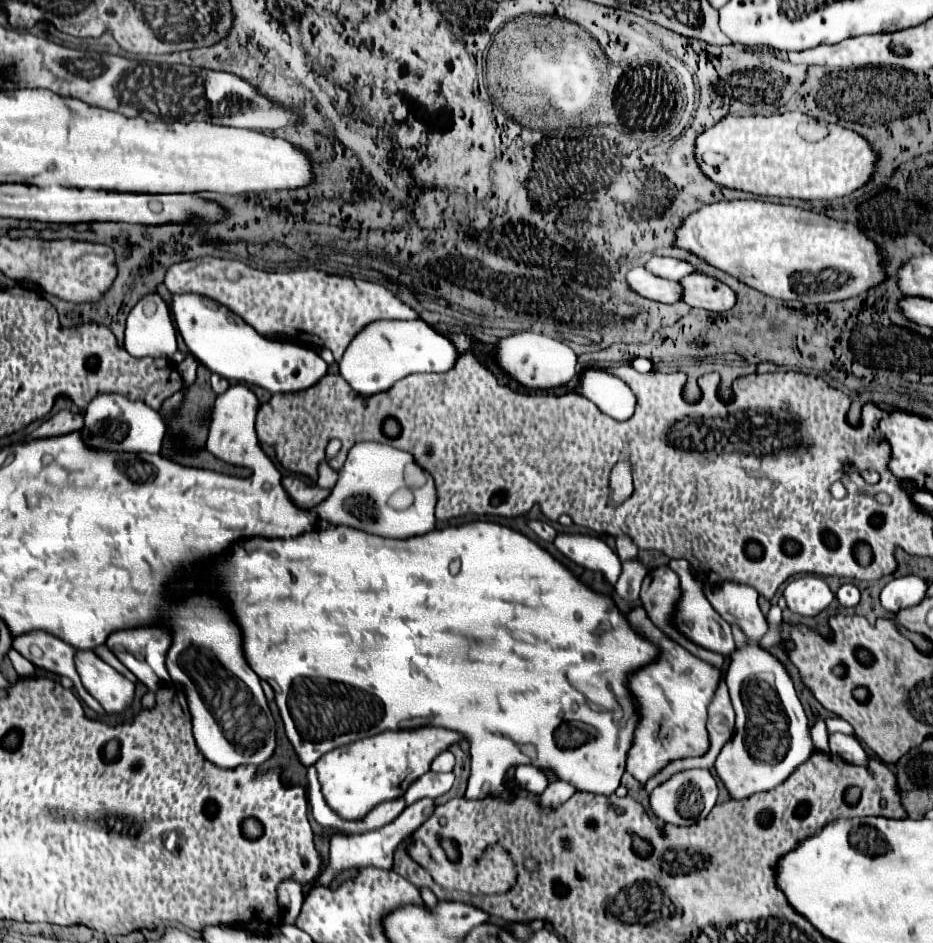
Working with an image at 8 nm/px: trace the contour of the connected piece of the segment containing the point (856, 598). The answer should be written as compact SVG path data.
M844 584L844 586L840 586L840 590L836 592L836 598L840 600L842 606L850 608L850 606L856 606L856 604L860 602L860 592L858 592L858 588L856 588L854 584Z

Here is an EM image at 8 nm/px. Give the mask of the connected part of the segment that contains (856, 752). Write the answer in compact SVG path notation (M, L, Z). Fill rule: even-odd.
M832 734L830 736L830 750L834 756L840 756L848 764L864 766L868 762L868 754L860 746L860 742L854 736L844 734Z

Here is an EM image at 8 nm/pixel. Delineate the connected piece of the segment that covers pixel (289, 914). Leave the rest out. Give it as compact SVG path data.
M284 880L284 882L278 884L276 894L278 894L278 906L280 906L280 912L282 912L284 924L294 924L298 914L300 914L302 902L304 902L302 886L294 880Z

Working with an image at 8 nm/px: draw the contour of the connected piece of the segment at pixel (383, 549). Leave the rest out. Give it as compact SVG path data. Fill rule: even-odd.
M480 520L462 526L448 526L444 530L432 530L404 540L382 538L354 530L350 526L328 526L324 522L300 536L244 538L230 546L228 551L220 552L212 562L198 566L190 576L184 576L184 580L170 582L166 590L176 590L176 598L184 598L192 592L212 592L228 602L228 612L242 632L242 648L248 666L258 674L258 678L270 682L274 690L278 686L276 704L284 720L286 736L304 768L310 768L322 754L336 746L350 744L386 730L398 730L402 720L428 718L432 726L452 728L464 734L464 738L470 742L470 780L466 798L484 798L484 794L511 798L510 791L504 788L506 772L510 766L518 764L532 764L542 770L550 768L560 780L576 786L576 790L604 796L612 794L620 786L624 758L628 746L632 746L632 734L638 722L632 694L626 688L626 676L630 670L656 660L658 654L658 650L648 640L640 638L640 634L634 634L610 596L602 596L586 588L556 558L552 558L524 534L494 522ZM454 560L460 562L460 570L456 574L450 572L450 562ZM524 744L532 744L534 752L522 754Z

